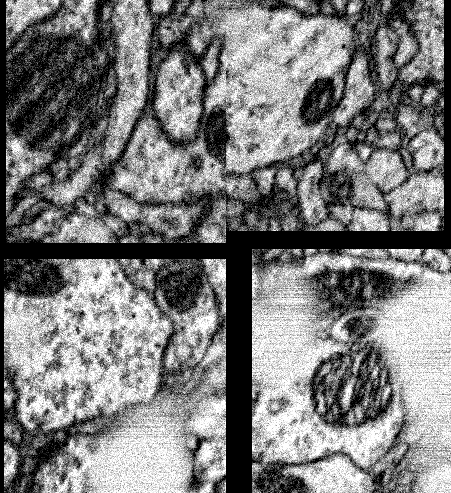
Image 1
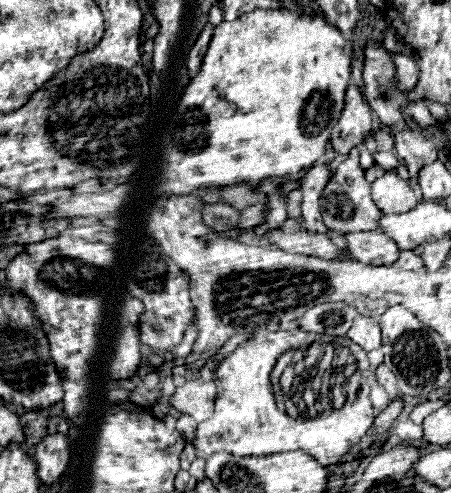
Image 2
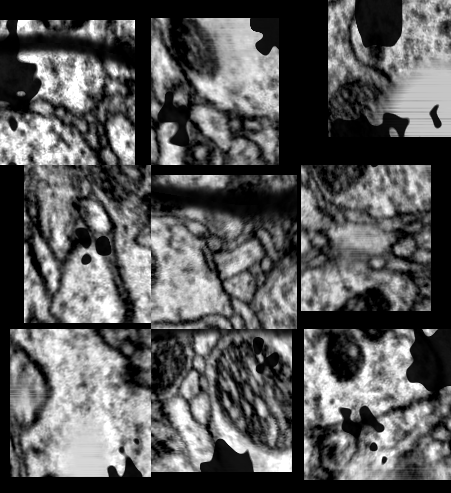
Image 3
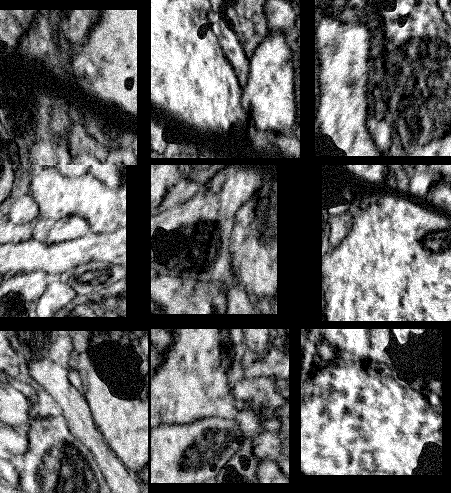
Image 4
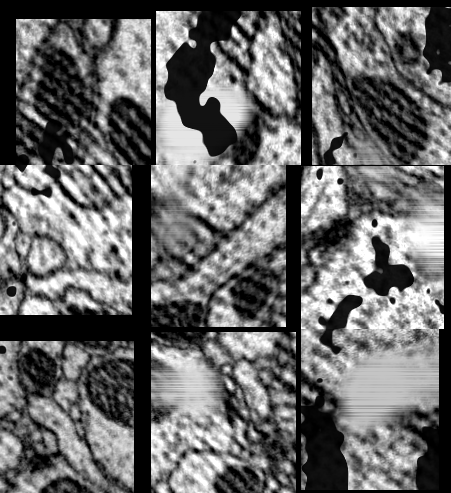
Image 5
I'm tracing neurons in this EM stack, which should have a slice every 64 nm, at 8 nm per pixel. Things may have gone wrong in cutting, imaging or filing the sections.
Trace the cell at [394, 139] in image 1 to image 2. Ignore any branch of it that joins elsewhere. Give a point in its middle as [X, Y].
[388, 160]

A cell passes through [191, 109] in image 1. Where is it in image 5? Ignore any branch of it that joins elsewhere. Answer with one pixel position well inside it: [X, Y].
[273, 78]

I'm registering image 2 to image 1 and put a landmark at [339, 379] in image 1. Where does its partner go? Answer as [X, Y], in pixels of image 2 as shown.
[301, 373]

